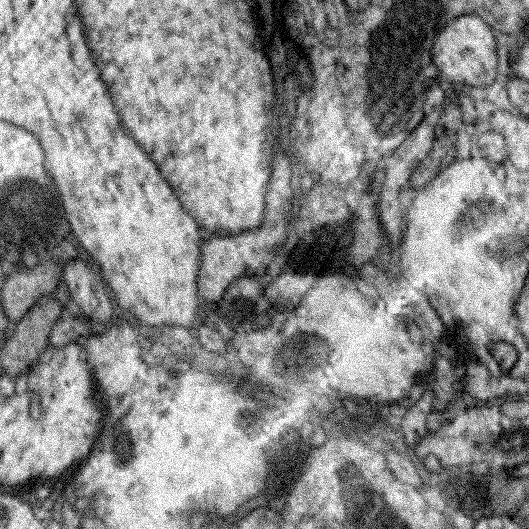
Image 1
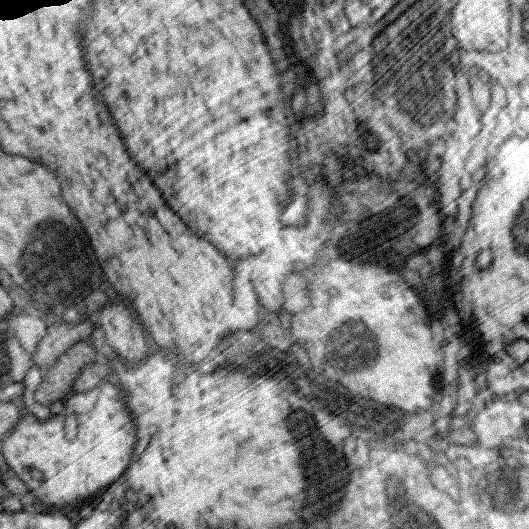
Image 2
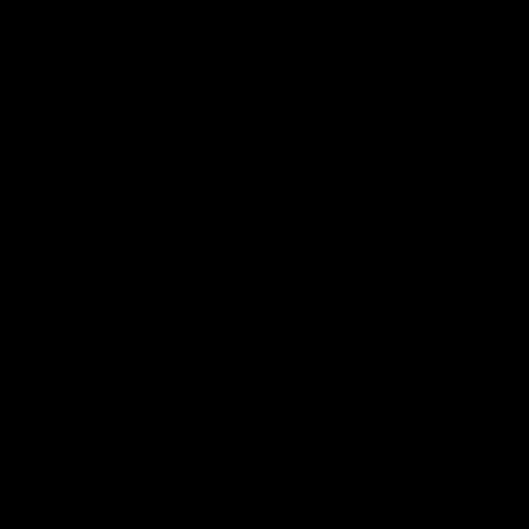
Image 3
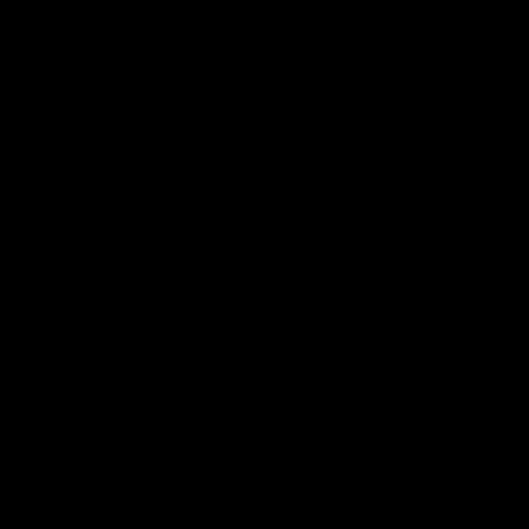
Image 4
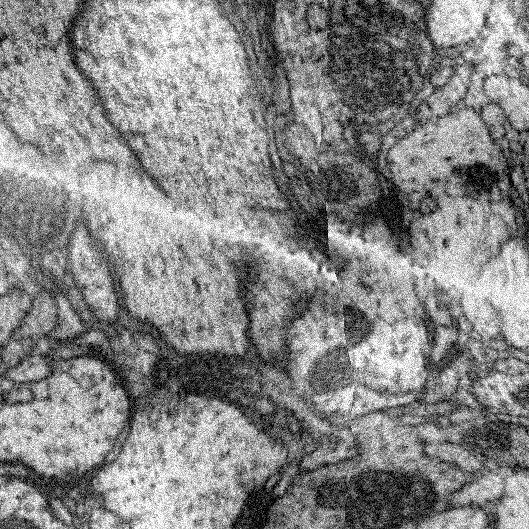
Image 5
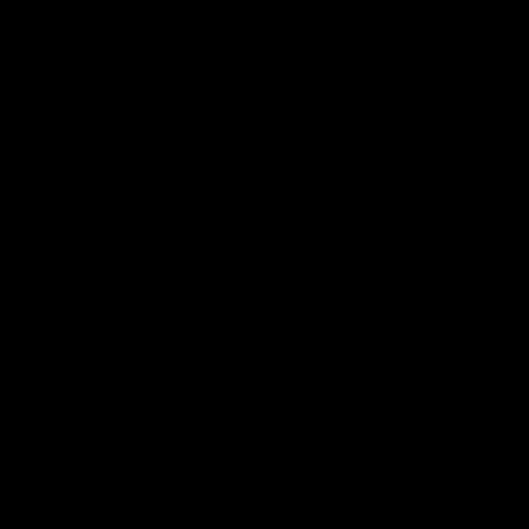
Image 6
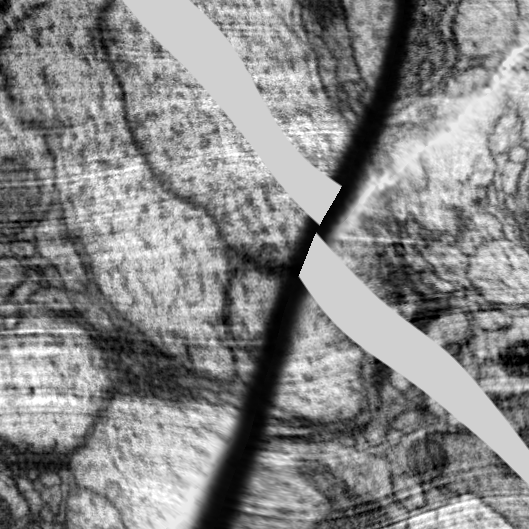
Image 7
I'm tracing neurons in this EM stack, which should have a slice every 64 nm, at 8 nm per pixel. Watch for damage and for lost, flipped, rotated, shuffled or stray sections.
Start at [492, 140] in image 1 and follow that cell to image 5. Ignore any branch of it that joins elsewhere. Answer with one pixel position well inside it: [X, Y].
[496, 118]

